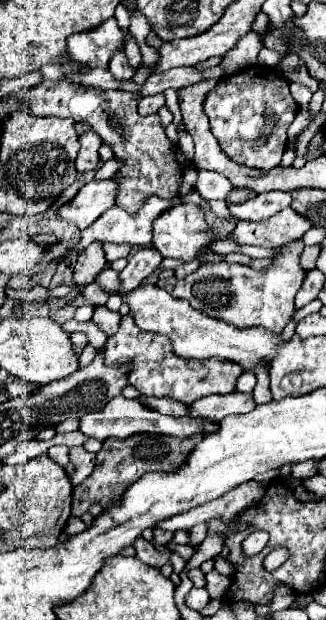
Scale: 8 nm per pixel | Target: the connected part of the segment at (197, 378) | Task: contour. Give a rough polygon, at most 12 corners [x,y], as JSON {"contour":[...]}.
{"contour":[[122,316],[104,364],[142,396],[194,404],[234,390],[234,362],[184,360]]}

